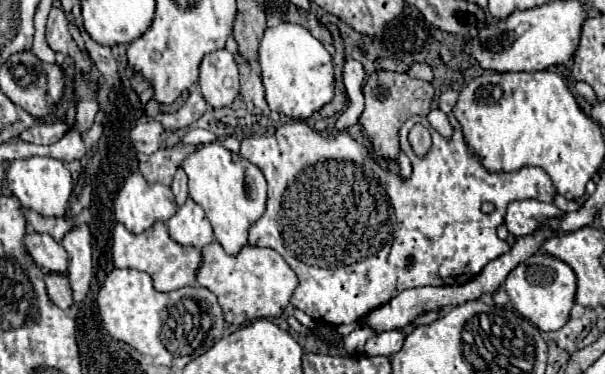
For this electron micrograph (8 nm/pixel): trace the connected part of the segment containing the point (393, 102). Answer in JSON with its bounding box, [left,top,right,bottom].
[358,71,434,161]

